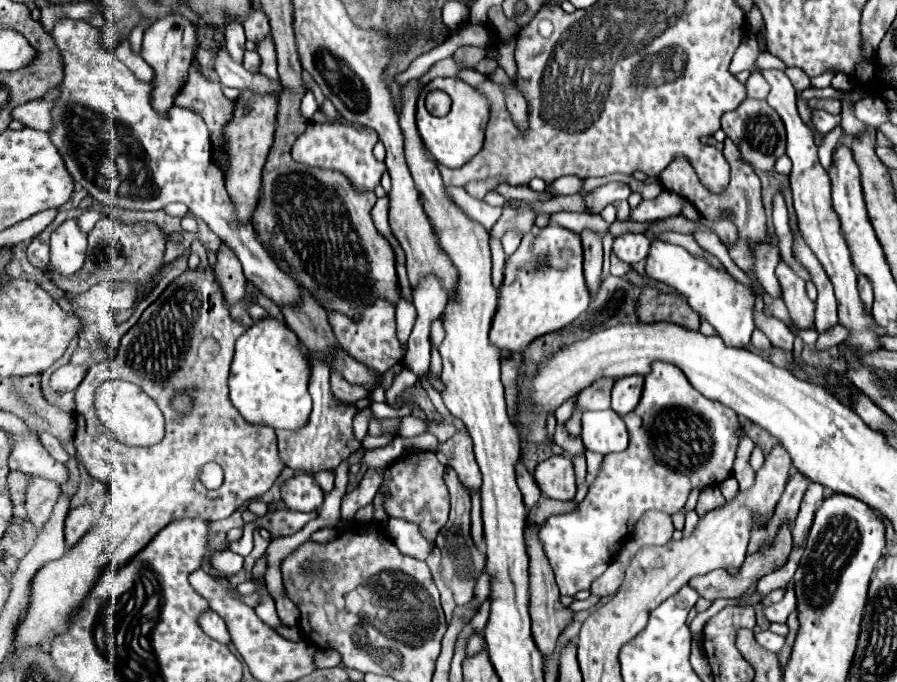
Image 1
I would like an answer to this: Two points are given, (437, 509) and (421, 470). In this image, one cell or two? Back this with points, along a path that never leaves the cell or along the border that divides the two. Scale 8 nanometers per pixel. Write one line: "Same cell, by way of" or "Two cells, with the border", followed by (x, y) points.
Same cell, by way of (433, 490)

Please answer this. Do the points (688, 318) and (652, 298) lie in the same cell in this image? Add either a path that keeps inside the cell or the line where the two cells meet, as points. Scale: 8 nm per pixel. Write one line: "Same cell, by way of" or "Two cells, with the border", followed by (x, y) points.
Same cell, by way of (671, 300)

